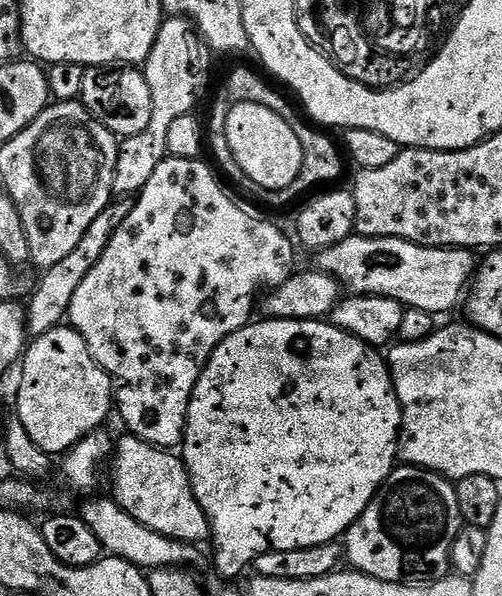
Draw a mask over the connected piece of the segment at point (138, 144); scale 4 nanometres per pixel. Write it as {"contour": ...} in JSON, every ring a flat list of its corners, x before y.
{"contour":[[168,16,160,23,158,40,154,40,154,48,150,48,150,56,142,64,146,84,150,84,152,111,150,124,138,132,138,136,130,136,119,143,118,164,114,172,114,191,120,196,136,196,150,184,150,176,154,176,158,164,169,157,166,139,170,128,178,116,193,113,208,86,208,77,212,74,213,51,200,37,200,31,192,25,188,18]]}

